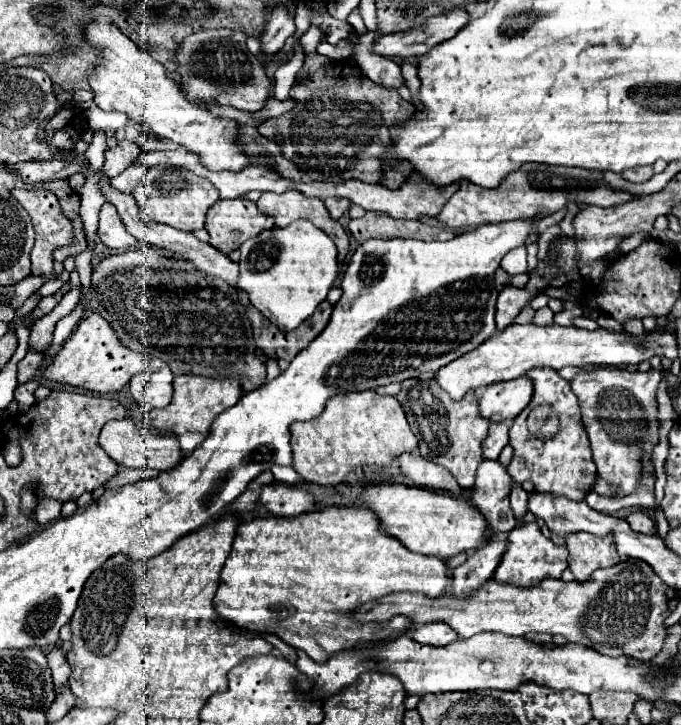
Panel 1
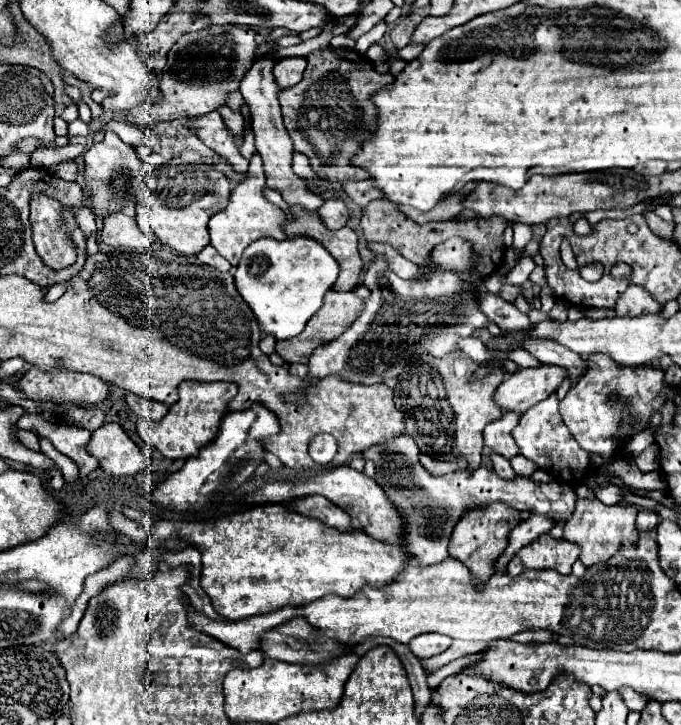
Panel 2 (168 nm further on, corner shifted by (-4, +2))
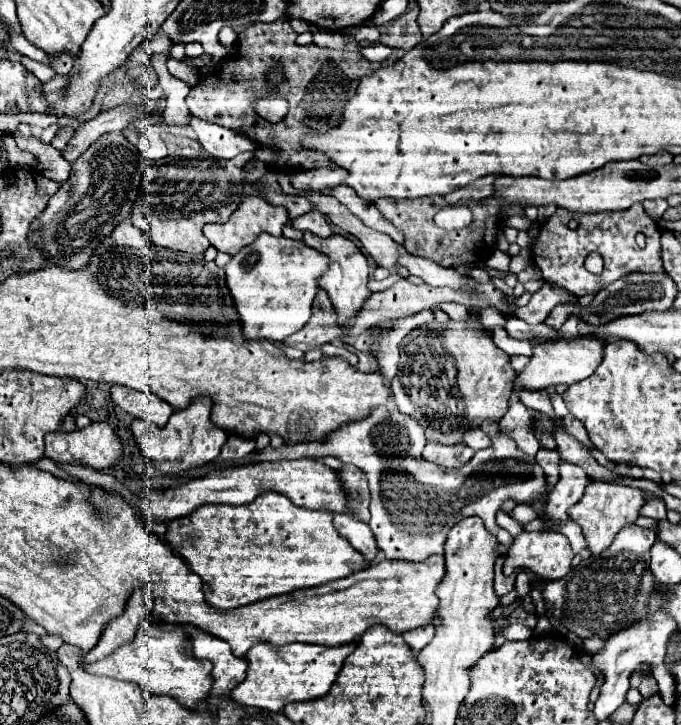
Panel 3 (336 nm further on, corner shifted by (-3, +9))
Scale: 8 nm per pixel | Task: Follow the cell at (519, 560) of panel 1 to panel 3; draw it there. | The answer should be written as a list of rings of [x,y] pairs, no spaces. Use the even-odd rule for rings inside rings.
[[[523,532],[519,534],[505,560],[505,576],[519,566],[527,566],[543,580],[559,580],[571,570],[573,550],[559,532]]]

